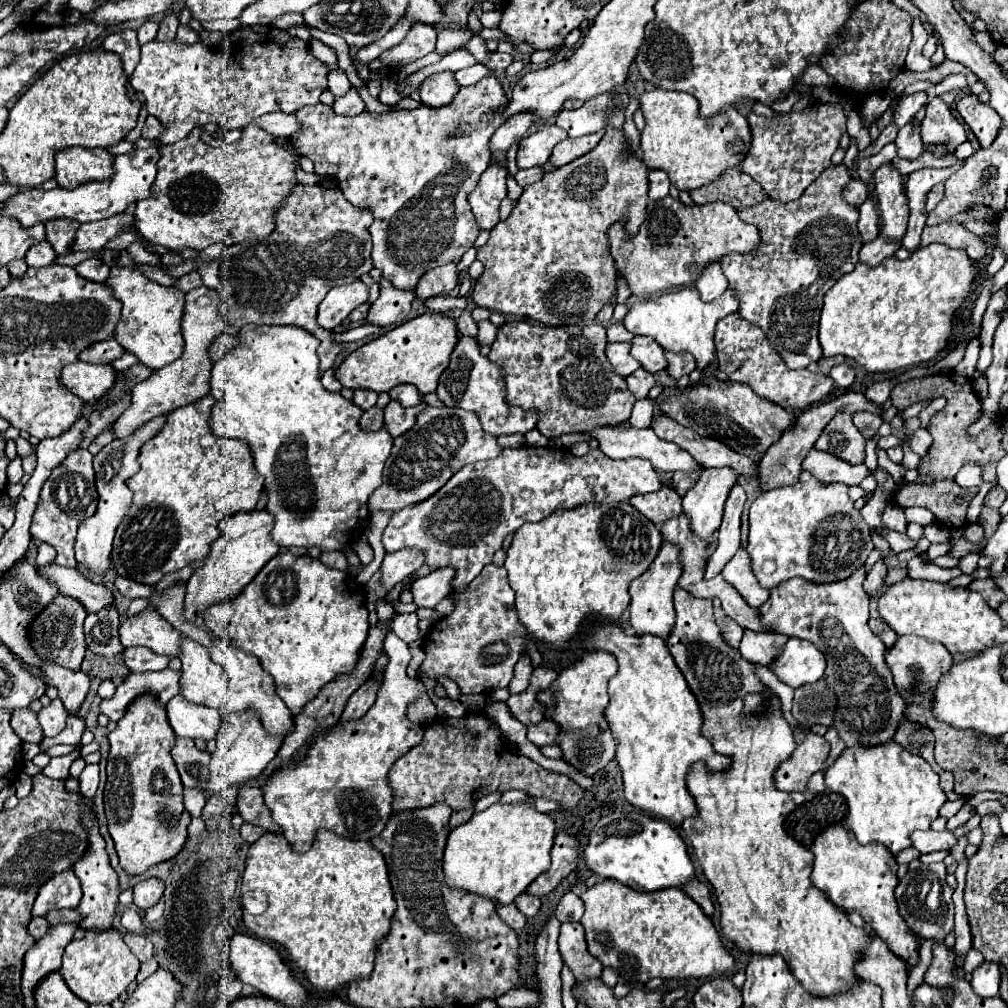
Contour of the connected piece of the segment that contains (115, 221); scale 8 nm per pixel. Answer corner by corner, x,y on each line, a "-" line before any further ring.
120,213
116,217
108,217
102,221
92,221
80,225
76,233
76,243
72,243
72,251
98,251
104,249
106,243
132,227
136,223
134,215

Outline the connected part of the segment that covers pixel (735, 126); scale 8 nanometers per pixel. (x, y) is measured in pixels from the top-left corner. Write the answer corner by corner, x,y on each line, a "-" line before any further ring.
652,89
640,95
640,109
646,119
642,131
642,163
652,171
666,171
678,191
694,191
722,177
724,171
740,167
752,145
752,131
742,111
728,107
716,119
702,119
698,101
688,93

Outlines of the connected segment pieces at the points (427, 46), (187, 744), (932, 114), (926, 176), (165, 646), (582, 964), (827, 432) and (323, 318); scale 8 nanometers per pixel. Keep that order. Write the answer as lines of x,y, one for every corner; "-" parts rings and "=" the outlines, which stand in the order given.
414,23
408,35
392,49
386,49
378,59
386,67
400,67
422,59
436,49
436,29
428,23
=
178,739
176,747
172,749
172,757
180,771
182,785
186,789
196,787
202,793
206,793
206,785
210,781
210,771
208,771
210,755
196,749
192,739
=
934,97
928,103
920,133
922,133
922,141
926,147
944,143
948,151
954,151
960,143
966,141
964,125
952,115
950,107
940,97
=
959,159
955,165
951,167
936,169
936,168
923,168
920,171
914,171
908,175
906,181
906,195
908,195
908,205
910,205
910,223
908,223
908,231
902,239
902,247
906,251
916,251
920,247
920,235
922,229
926,225
926,211
924,211
924,199
926,193
942,183
944,179
948,179
952,173
958,171
963,165
965,160
=
160,613
128,617
120,627
120,633
124,647
144,645
160,655
180,655
180,631
176,633
=
578,921
562,923
558,945
564,963
572,969
578,983
584,983
586,979
602,977
602,965
592,955
588,955
582,923
=
836,415
822,431
814,449
832,453
848,463
864,463
864,437
852,423
852,415
=
354,281
350,285
332,287
328,295
318,305
318,325
332,331
336,329
342,319
348,317
358,305
368,299
368,287
362,281

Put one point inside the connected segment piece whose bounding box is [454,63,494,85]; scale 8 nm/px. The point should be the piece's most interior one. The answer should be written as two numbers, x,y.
473,74

